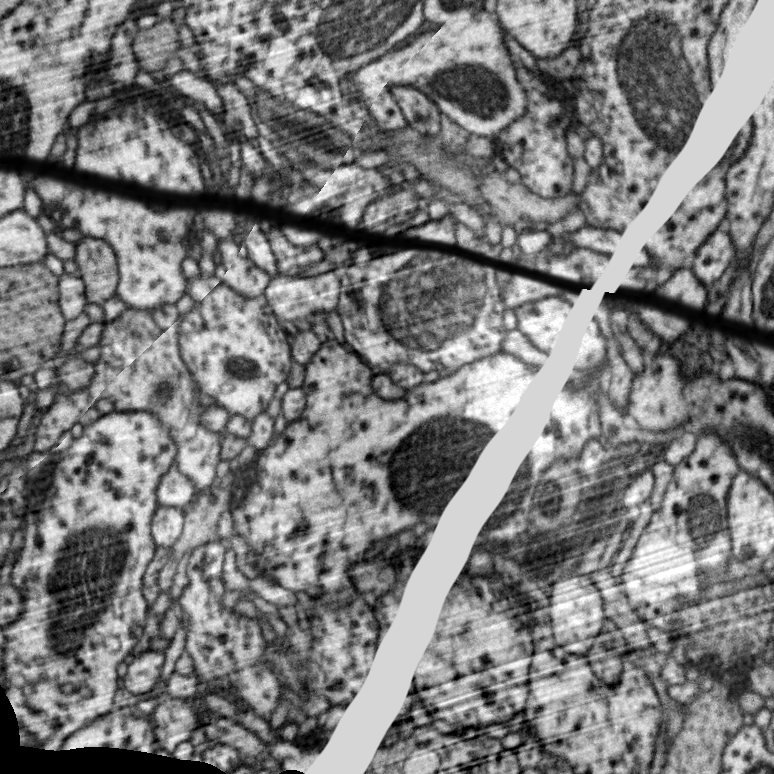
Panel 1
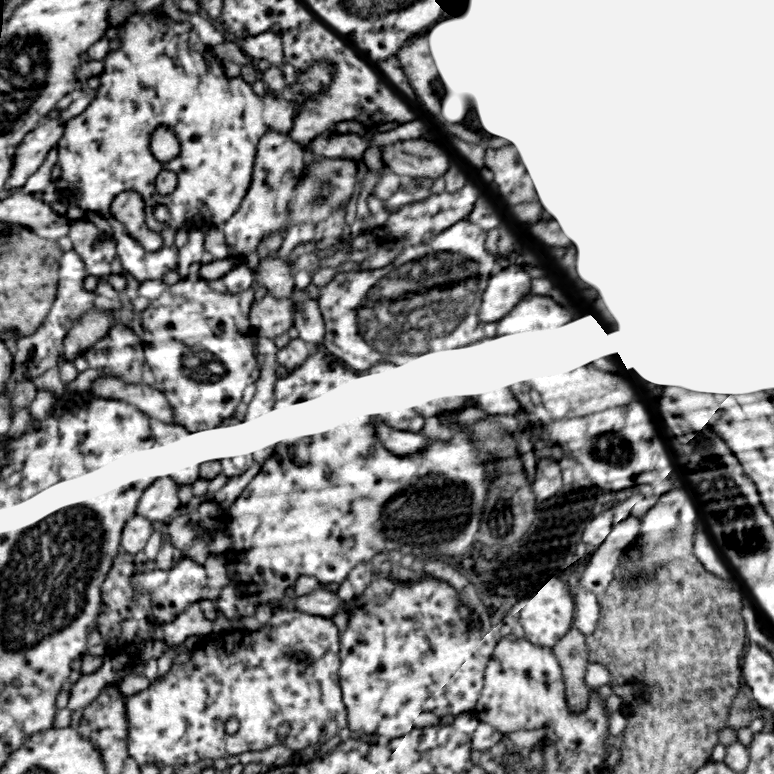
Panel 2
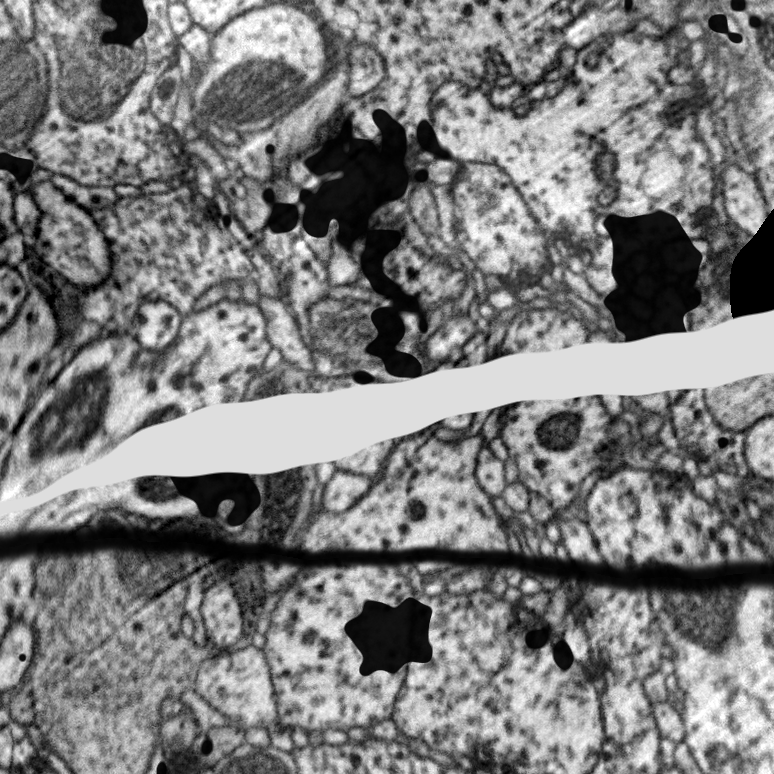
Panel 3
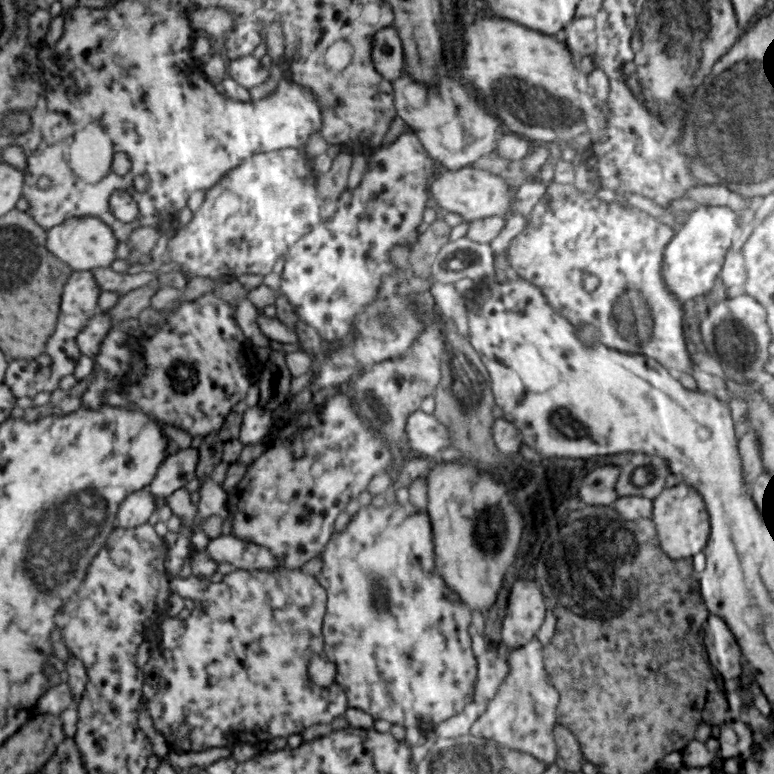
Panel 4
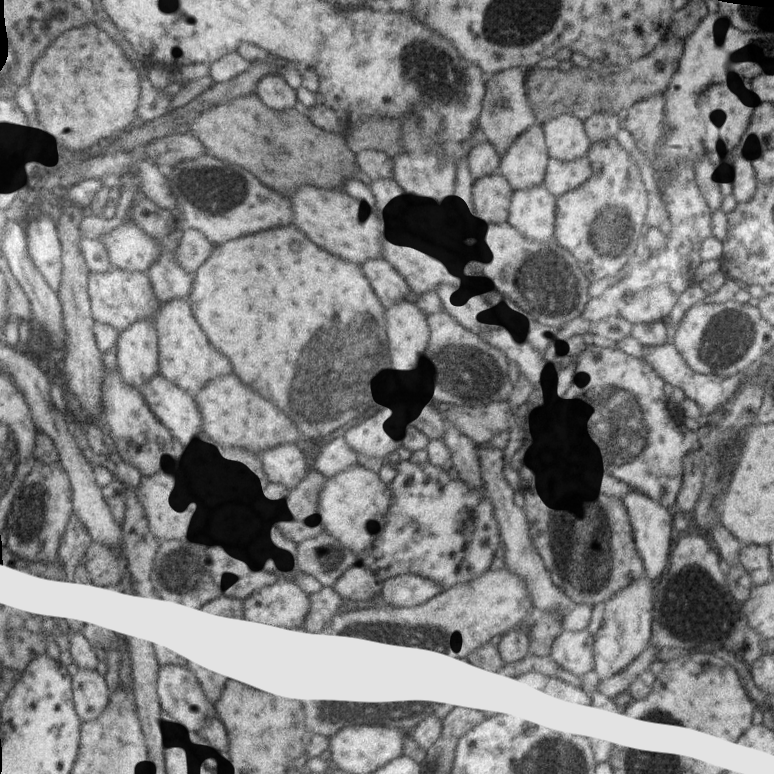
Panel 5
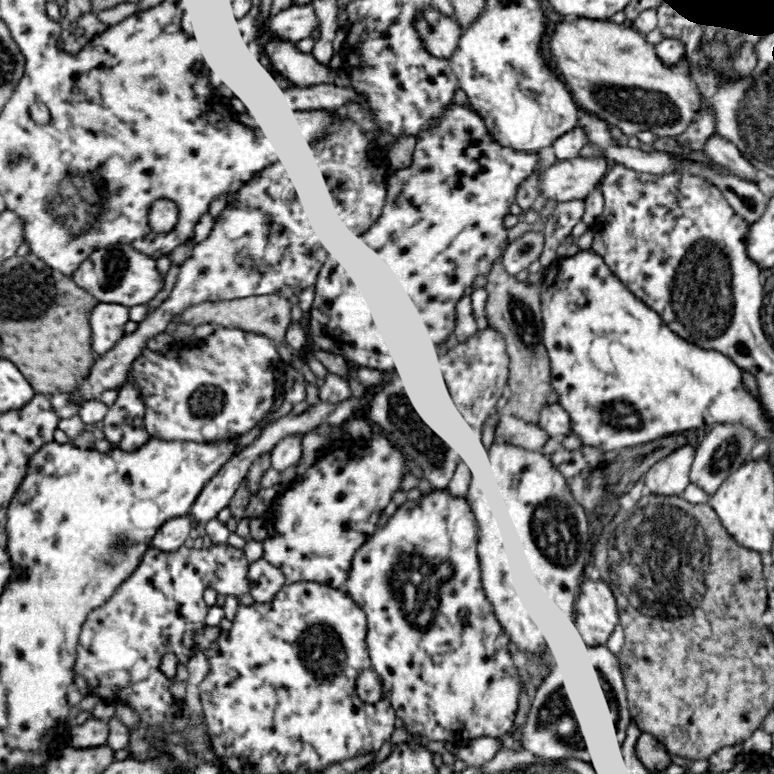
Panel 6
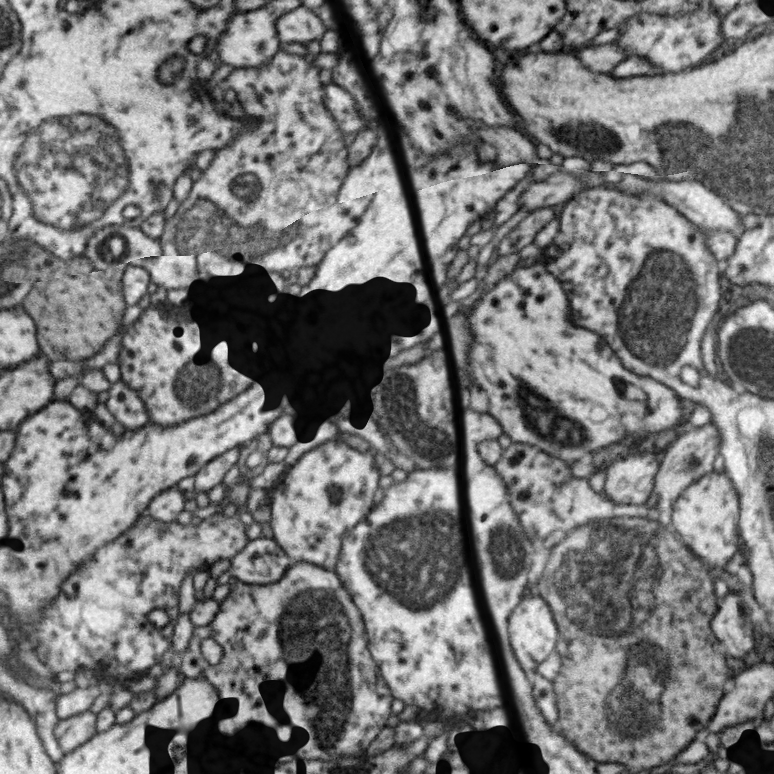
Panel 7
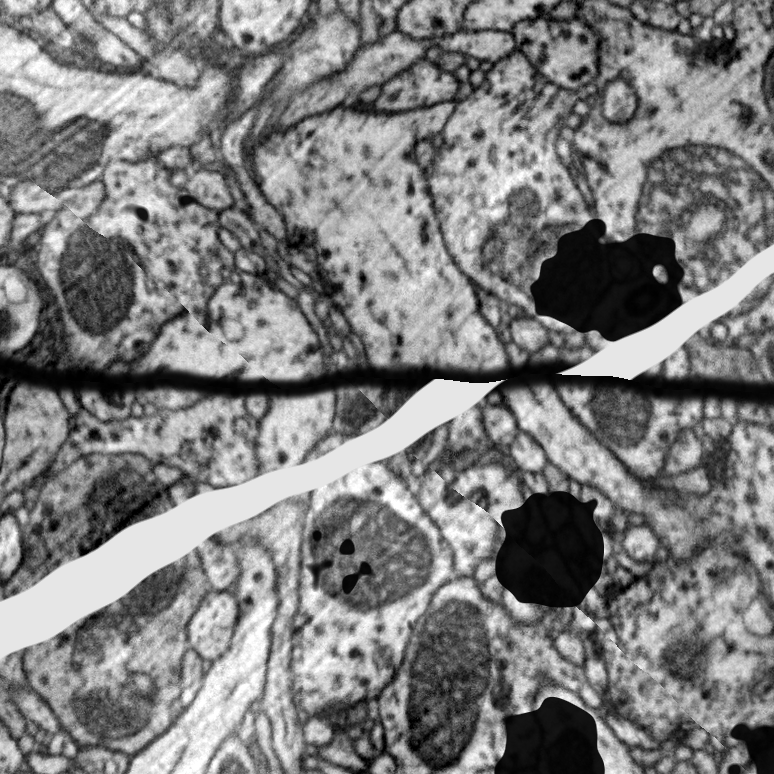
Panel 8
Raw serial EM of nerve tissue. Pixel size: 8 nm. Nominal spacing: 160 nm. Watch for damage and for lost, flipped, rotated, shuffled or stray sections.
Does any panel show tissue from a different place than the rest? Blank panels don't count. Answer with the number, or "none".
5

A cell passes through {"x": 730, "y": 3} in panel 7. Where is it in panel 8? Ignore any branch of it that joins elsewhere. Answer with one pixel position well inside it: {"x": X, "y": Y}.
{"x": 107, "y": 47}

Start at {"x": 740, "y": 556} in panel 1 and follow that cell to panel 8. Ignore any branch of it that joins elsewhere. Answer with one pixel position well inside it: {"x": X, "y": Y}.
{"x": 36, "y": 425}

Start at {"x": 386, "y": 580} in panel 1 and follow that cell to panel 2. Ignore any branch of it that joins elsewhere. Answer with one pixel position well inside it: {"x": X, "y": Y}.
{"x": 320, "y": 603}

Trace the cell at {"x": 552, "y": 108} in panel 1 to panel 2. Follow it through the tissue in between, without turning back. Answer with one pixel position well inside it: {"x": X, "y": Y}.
{"x": 519, "y": 180}

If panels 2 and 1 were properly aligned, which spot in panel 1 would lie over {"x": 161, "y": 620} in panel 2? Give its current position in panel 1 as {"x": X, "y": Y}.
{"x": 196, "y": 605}

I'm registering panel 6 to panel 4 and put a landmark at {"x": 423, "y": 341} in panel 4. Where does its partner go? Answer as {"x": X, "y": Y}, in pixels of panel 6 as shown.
{"x": 498, "y": 333}

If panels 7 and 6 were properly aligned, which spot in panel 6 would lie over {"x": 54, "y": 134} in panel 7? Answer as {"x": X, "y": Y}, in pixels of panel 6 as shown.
{"x": 57, "y": 167}

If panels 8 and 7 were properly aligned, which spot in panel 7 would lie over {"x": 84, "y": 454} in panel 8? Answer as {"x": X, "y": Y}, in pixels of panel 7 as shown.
{"x": 656, "y": 528}

